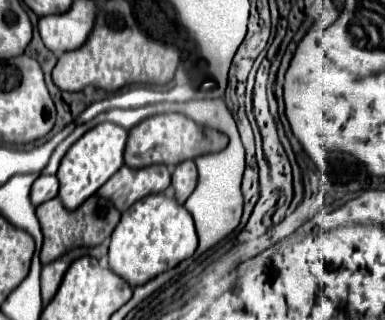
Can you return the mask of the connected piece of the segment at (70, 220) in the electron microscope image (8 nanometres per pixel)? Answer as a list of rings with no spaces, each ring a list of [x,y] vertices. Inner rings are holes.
[[[90,196],[74,212],[66,210],[58,198],[52,198],[52,200],[44,202],[44,204],[40,204],[36,208],[36,214],[38,214],[40,226],[42,226],[42,232],[44,232],[44,246],[40,250],[42,264],[50,264],[56,258],[60,258],[62,254],[66,254],[68,250],[78,248],[78,246],[86,246],[86,248],[98,246],[100,242],[104,242],[112,234],[112,230],[118,224],[118,216],[120,216],[118,212],[114,212],[110,202],[106,202],[106,200],[98,198],[98,196]]]

